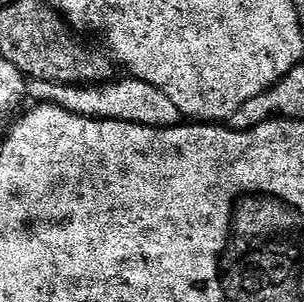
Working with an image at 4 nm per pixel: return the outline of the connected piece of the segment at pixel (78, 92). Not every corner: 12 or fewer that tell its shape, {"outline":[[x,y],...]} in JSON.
{"outline":[[31,80],[27,97],[79,116],[152,128],[181,123],[148,82]]}

